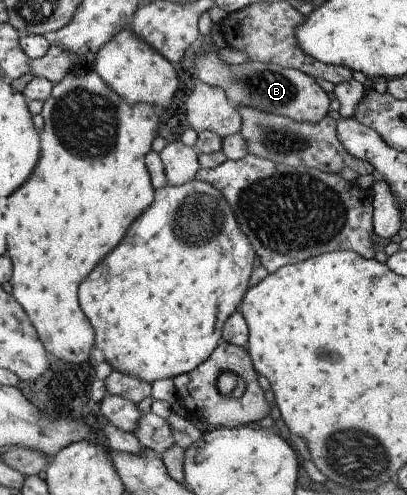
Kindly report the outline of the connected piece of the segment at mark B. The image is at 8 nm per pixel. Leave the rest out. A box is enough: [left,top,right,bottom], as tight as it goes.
[196,51,332,122]

